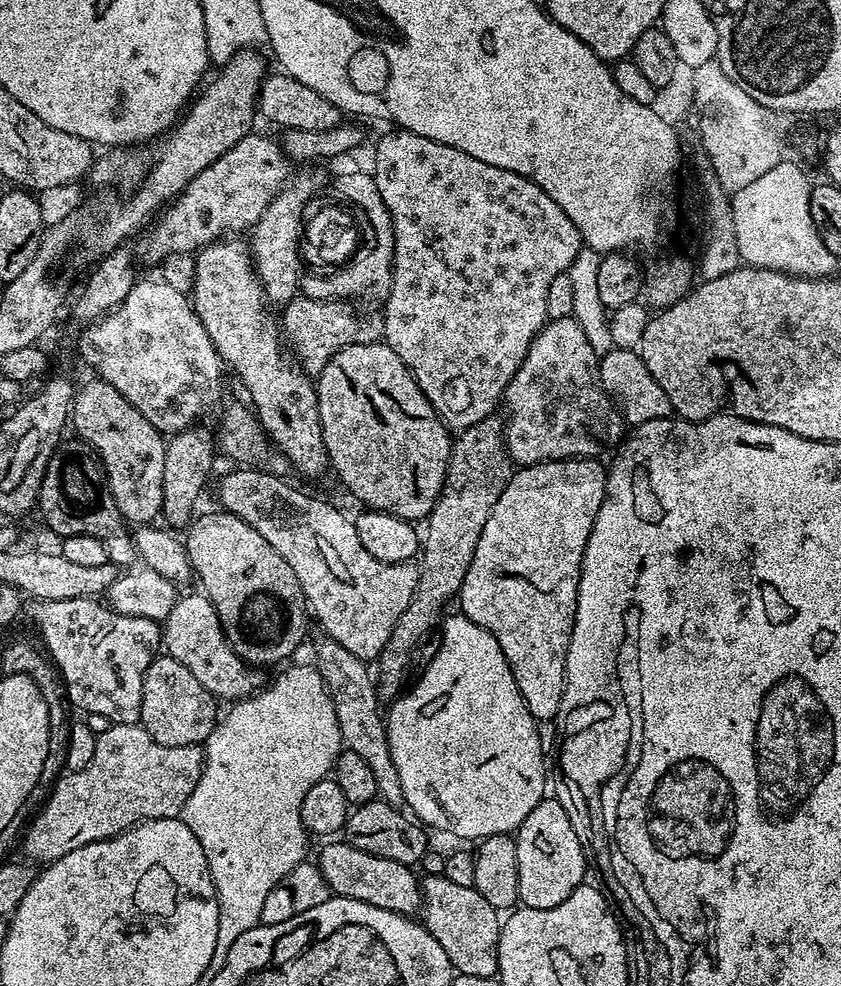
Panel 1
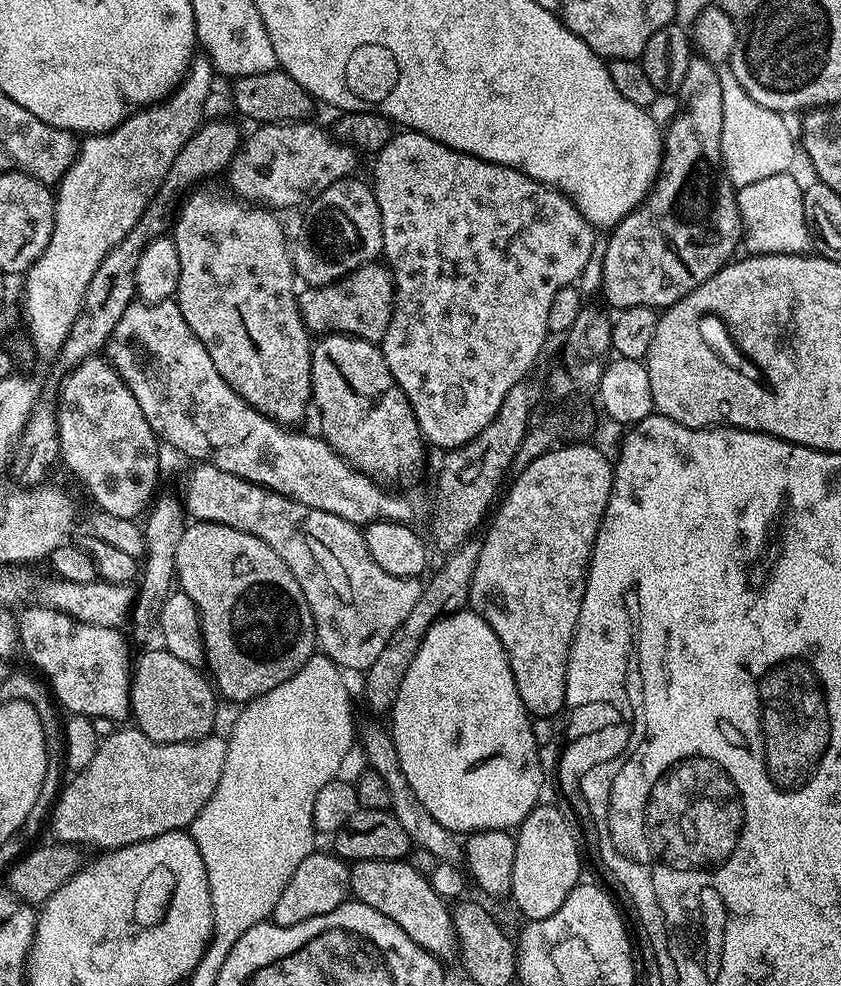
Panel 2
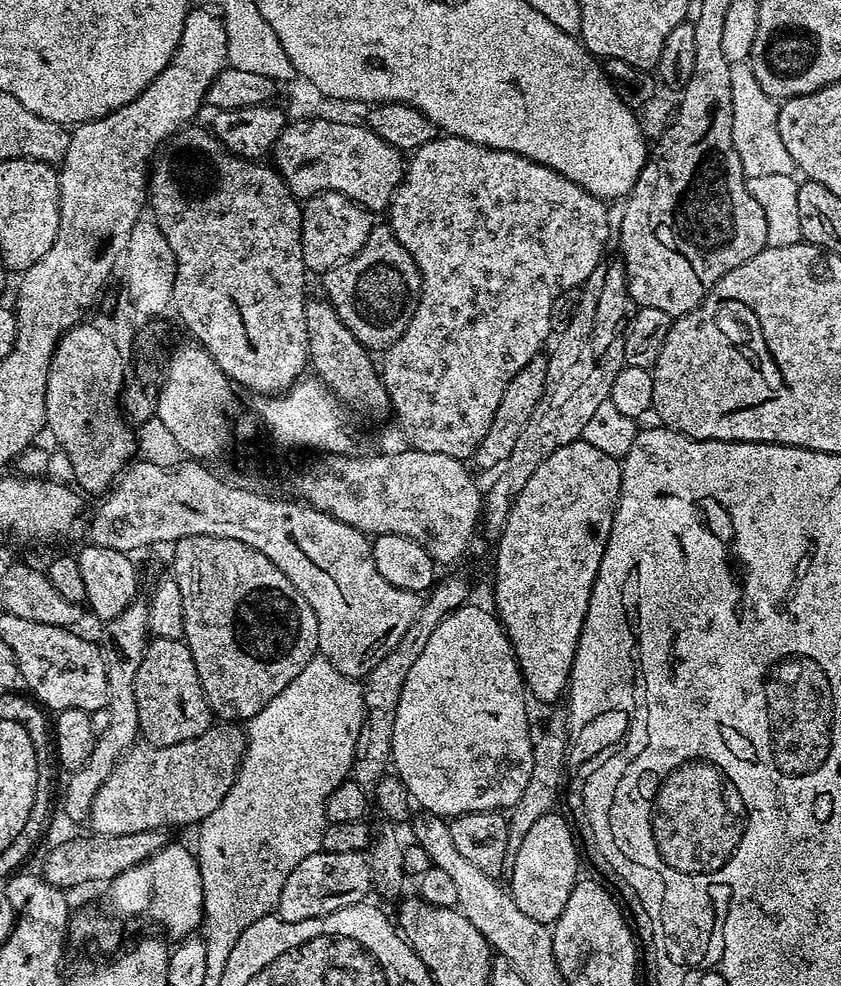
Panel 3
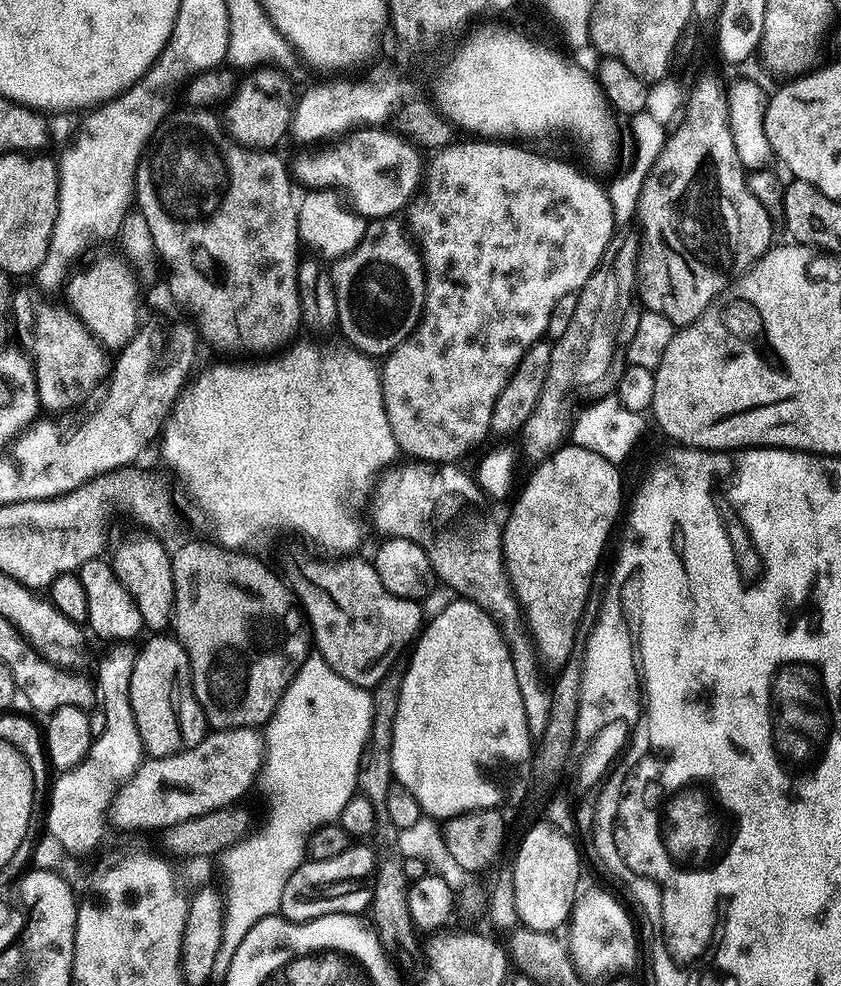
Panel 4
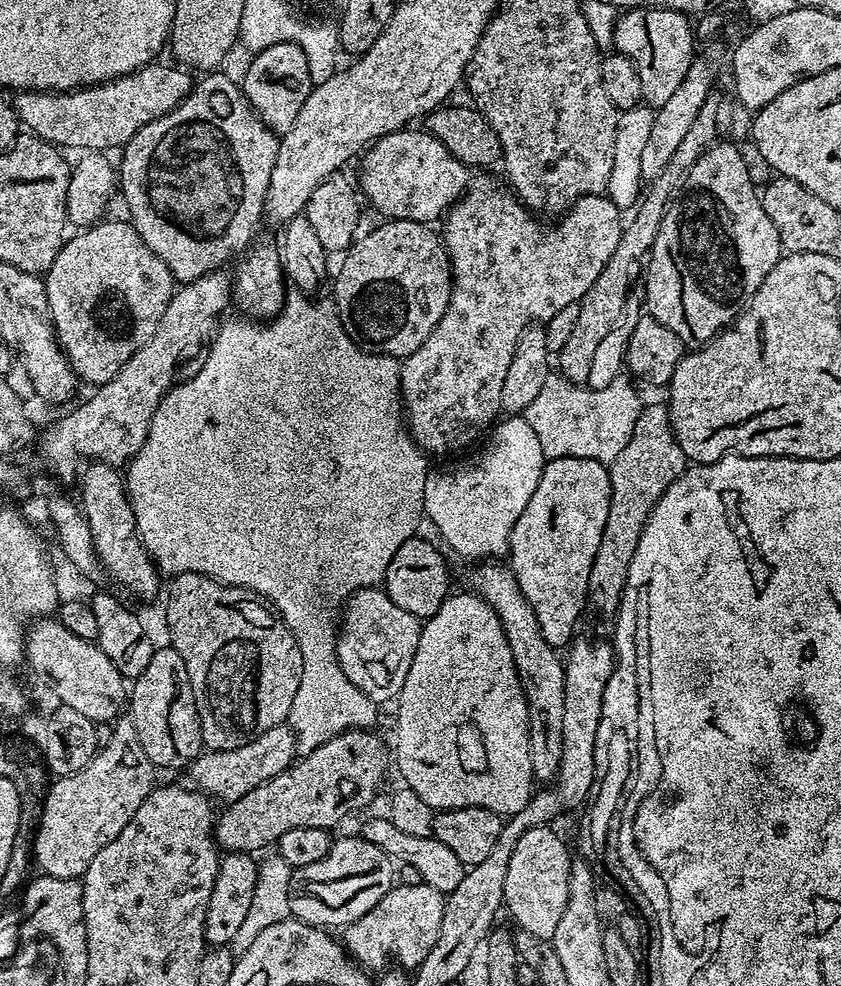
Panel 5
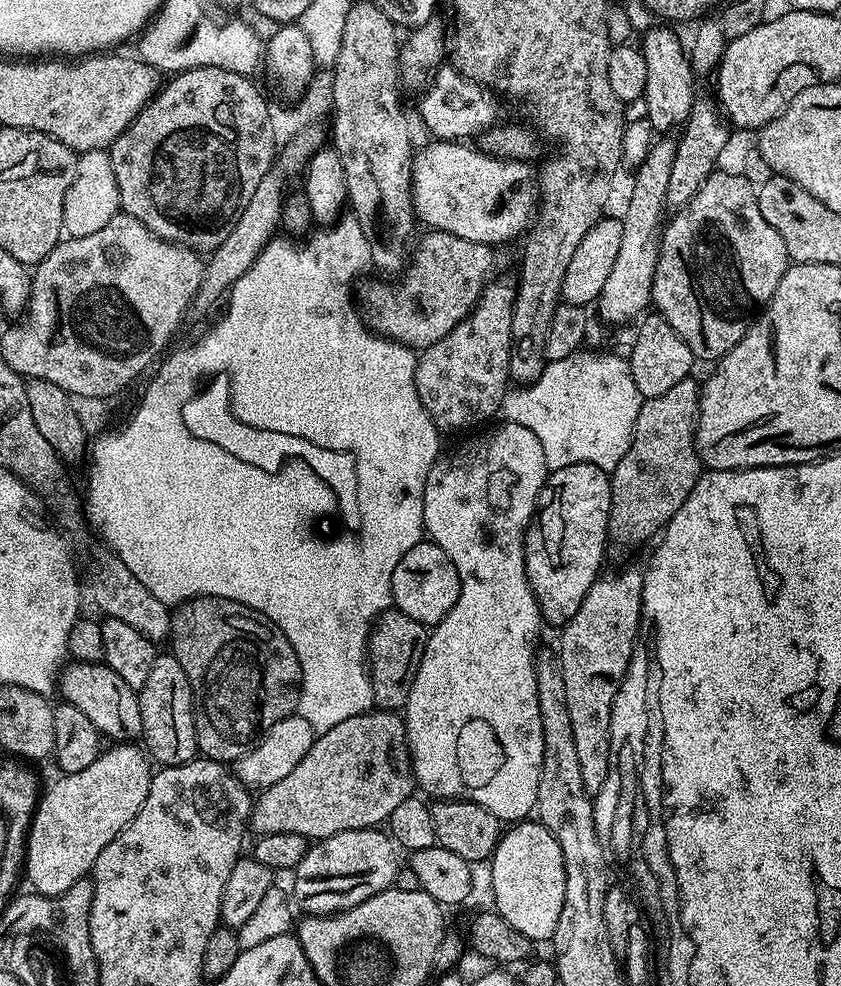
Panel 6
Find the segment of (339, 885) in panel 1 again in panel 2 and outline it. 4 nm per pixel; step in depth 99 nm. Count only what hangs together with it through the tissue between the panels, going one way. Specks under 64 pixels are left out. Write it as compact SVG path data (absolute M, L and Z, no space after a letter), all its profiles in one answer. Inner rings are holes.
M357 860L351 865L351 895L359 903L378 910L378 914L386 914L418 946L422 946L430 955L445 958L457 951L458 941L456 928L452 925L452 912L449 905L438 894L434 894L434 886L429 877L423 876L414 866L404 860Z

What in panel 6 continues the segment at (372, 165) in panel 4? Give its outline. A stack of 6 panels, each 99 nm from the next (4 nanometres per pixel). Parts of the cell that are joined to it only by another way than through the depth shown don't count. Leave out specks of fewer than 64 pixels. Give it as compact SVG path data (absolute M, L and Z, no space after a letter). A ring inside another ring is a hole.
M433 139L428 143L432 144L426 145L425 148L417 147L412 157L412 209L416 212L417 221L421 225L428 224L424 226L438 232L454 234L458 238L466 238L470 242L493 246L501 246L500 244L506 243L507 240L517 239L516 241L519 241L527 233L538 211L538 180L534 175L534 168L532 168L531 163L522 160L504 160L501 157L492 157L481 151L479 147L467 148L469 146L467 143L454 140Z

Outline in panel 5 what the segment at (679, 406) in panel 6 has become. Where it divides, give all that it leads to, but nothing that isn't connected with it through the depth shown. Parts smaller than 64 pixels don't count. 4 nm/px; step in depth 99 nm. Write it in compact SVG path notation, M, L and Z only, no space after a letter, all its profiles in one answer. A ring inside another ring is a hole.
M663 403L641 407L630 442L626 442L618 458L607 465L610 514L606 514L606 530L602 530L602 542L598 542L598 554L594 554L588 583L590 612L598 619L615 621L626 578L630 574L630 561L634 558L634 550L638 550L638 538L642 538L642 530L654 506L676 477L682 475L685 467L684 451L676 441L667 407Z

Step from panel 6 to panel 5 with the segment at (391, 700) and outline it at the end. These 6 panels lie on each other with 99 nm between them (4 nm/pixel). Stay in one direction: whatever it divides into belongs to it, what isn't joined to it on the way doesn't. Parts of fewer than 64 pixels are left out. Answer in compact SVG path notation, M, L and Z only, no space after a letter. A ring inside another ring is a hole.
M383 587L359 588L348 597L338 620L336 653L346 678L378 706L384 706L387 700L395 701L406 682L406 674L410 674L421 627L421 617L402 610Z

